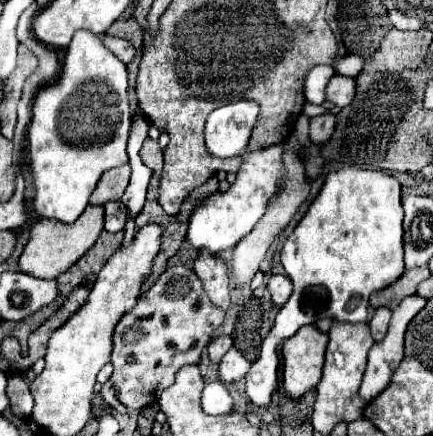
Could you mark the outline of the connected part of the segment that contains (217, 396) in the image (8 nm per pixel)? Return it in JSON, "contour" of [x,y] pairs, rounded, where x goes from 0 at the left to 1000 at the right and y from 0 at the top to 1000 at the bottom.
{"contour":[[[492,874],[492,878],[473,883],[464,933],[478,952],[510,952],[510,947],[529,947],[543,933],[543,924],[538,924],[524,888],[510,874]]]}

